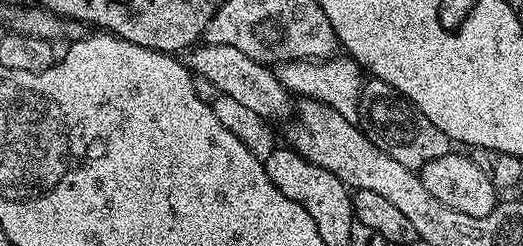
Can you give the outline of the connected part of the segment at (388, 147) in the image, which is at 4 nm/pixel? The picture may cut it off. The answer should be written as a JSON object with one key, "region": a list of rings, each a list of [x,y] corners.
{"region":[[[373,77],[367,78],[362,84],[358,123],[362,132],[381,151],[405,167],[421,169],[428,165],[428,161],[436,161],[436,157],[444,157],[452,151],[452,140],[443,131],[436,129],[436,125],[432,125],[432,121],[428,121],[428,117],[424,117],[418,107],[392,89],[392,85]]]}

